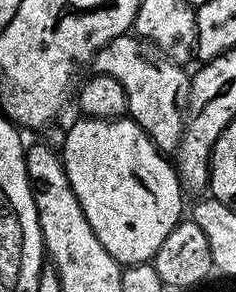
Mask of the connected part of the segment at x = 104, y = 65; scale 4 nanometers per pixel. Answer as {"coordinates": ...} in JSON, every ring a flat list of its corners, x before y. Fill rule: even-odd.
{"coordinates":[[128,32,111,38,109,44,105,44,105,48,101,48,97,52,97,56,91,61,90,69,95,74,104,74,117,80,117,84,121,84,121,88,125,88,127,114,151,137,151,141,154,142,157,149,164,152,178,151,179,146,183,143,183,134,187,131,191,104,191,78,183,71,186,69,180,63,174,62,164,50,154,46,147,39]]}

